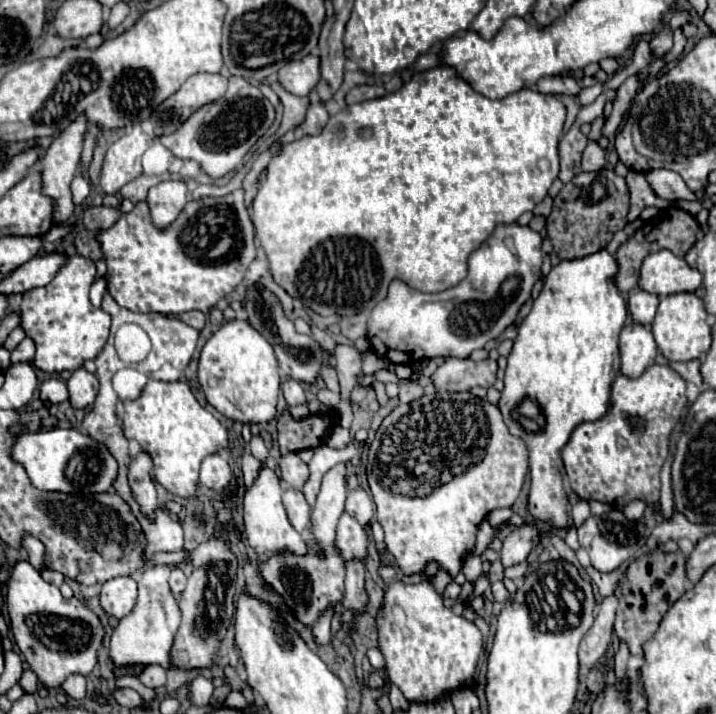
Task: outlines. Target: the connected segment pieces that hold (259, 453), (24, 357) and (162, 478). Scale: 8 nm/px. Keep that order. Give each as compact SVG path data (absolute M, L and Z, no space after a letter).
M251 437L251 441L249 441L249 451L251 451L251 455L257 457L259 461L265 461L265 459L269 457L269 451L267 451L267 447L265 447L265 443L263 443L261 437Z
M25 337L13 351L11 351L11 363L31 363L35 355L35 345L29 337Z
M149 379L141 395L133 401L123 401L123 433L135 439L153 459L153 479L169 493L191 497L199 479L199 465L209 455L227 447L227 429L197 403L191 389L183 381L167 383Z

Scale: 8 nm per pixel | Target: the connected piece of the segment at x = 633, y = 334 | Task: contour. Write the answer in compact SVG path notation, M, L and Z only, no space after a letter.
M631 323L623 327L619 335L619 351L621 351L621 373L637 379L643 371L655 361L657 345L649 327Z

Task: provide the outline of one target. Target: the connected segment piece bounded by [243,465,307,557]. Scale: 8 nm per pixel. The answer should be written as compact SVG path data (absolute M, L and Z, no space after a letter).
M263 465L263 469L259 471L259 477L255 479L255 483L247 489L245 499L245 513L243 513L243 521L245 521L245 531L247 531L247 541L249 545L265 557L271 555L283 555L283 553L293 553L293 555L307 555L307 547L303 537L291 527L287 515L285 515L285 507L281 503L281 487L279 487L279 479L277 475L267 469Z

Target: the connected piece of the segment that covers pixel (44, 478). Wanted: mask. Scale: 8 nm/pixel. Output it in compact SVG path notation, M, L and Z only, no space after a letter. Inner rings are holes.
M49 429L37 433L23 433L15 439L11 447L11 457L19 463L33 487L41 491L61 491L61 493L105 493L117 477L117 461L111 457L105 445L97 443L89 435L77 429Z

